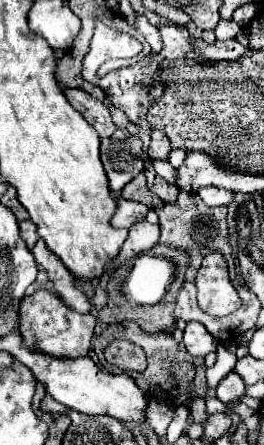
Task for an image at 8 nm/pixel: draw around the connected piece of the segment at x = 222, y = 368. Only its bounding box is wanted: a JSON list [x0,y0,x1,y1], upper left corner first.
[206,341,238,389]

